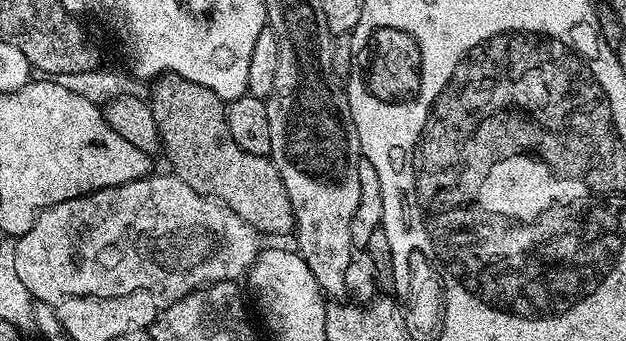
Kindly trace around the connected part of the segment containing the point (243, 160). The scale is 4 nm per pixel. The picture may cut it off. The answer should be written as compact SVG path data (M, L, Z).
M161 76L151 86L154 124L158 124L163 153L168 153L172 161L171 173L202 197L215 199L233 210L261 235L291 235L296 221L290 196L286 196L286 184L282 184L282 176L278 176L271 157L251 154L234 144L225 99L205 86L175 76Z

